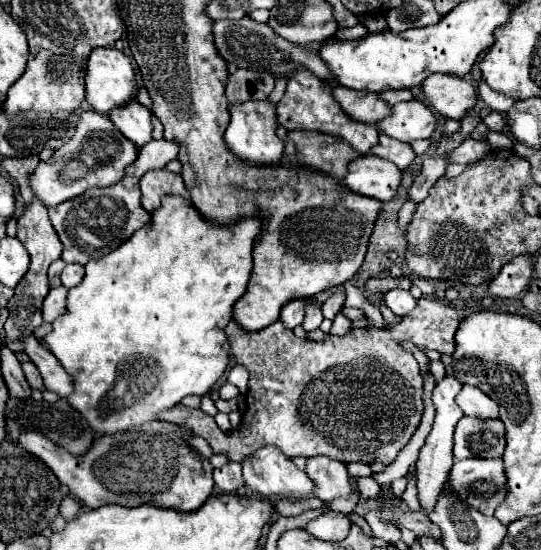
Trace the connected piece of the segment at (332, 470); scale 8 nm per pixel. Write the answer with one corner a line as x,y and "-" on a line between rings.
326,456
308,458
306,472
316,484
316,496
324,502
330,502
334,498
348,498
354,494
354,488
348,482
346,466
338,460

